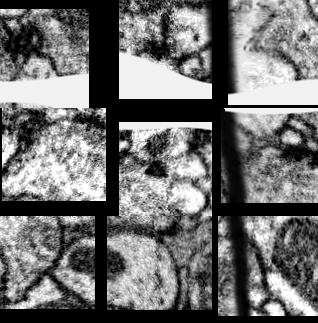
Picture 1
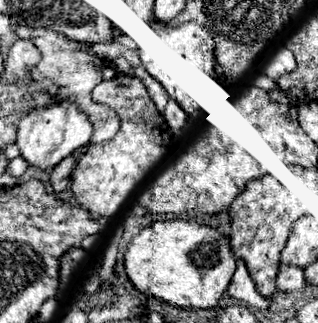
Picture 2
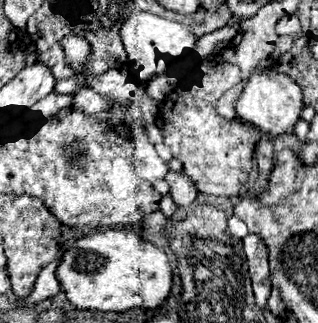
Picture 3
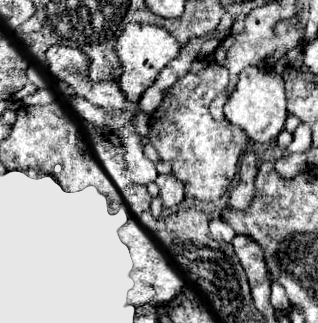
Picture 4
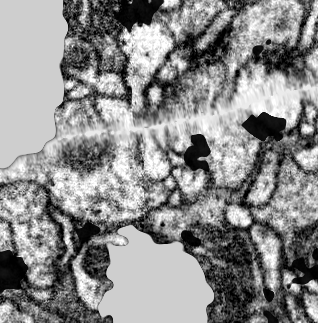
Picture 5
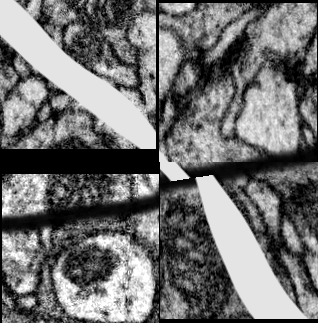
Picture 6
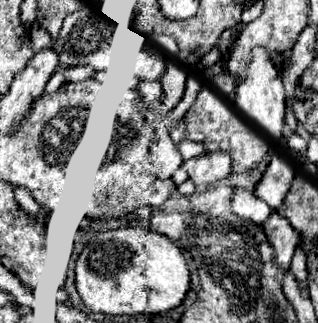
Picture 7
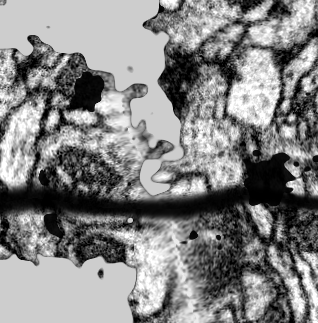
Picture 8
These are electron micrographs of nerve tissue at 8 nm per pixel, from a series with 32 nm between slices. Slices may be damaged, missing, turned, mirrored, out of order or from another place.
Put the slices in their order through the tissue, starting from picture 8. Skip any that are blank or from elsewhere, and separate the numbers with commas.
8, 7, 6, 5, 4, 3, 2, 1

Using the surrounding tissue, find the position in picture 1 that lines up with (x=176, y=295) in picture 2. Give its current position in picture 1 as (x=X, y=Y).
(x=140, y=305)

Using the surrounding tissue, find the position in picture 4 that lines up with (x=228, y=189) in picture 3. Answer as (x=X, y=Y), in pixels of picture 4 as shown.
(x=211, y=195)

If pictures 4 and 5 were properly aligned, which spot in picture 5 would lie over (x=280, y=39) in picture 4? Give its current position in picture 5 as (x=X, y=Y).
(x=280, y=38)

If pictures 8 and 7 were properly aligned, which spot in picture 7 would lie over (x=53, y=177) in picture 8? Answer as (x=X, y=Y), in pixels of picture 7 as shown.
(x=48, y=125)

